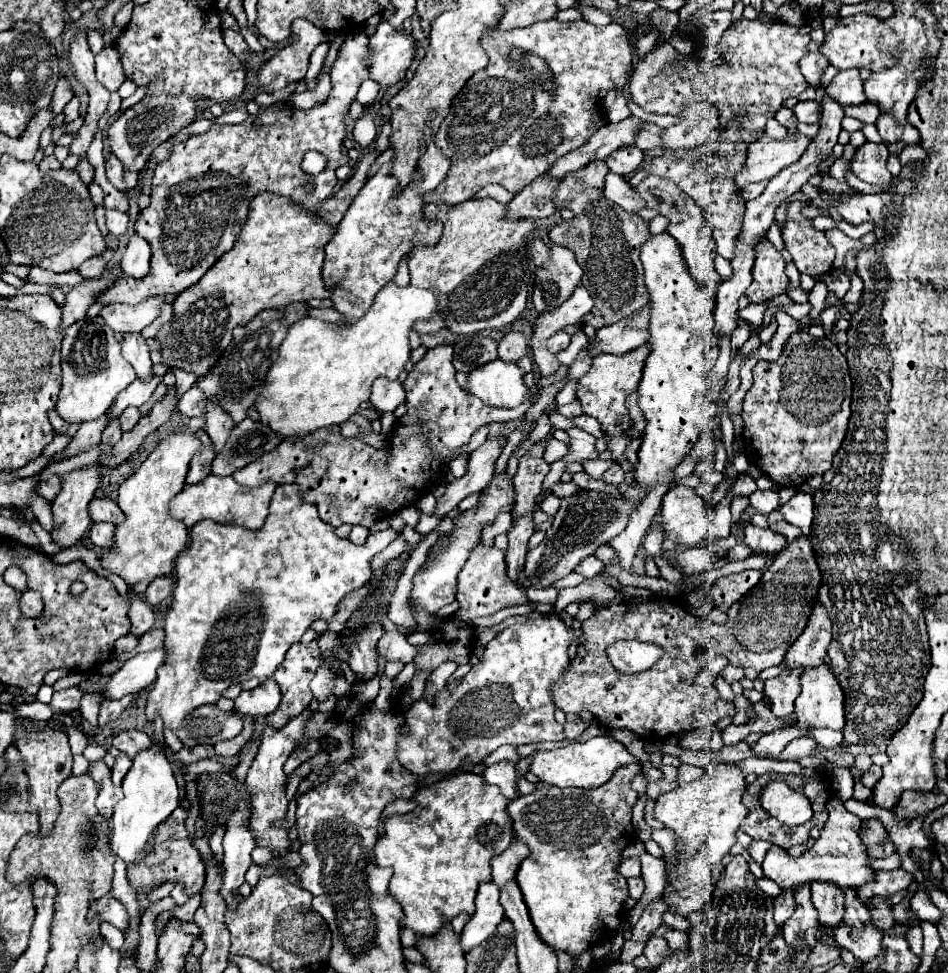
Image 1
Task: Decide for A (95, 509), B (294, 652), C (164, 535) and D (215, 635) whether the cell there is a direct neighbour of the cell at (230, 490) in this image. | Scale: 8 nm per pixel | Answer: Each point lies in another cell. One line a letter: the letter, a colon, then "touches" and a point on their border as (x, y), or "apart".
A: apart
B: apart
C: touches (172, 513)
D: touches (240, 526)

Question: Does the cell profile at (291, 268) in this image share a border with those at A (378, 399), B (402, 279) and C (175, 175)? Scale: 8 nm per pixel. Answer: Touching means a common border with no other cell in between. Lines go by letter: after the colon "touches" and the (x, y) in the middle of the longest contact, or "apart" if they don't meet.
A: apart
B: apart
C: touches (243, 227)

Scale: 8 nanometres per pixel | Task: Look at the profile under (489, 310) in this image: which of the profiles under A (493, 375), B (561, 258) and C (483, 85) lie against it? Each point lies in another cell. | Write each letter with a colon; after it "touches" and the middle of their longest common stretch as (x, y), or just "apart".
A: apart
B: touches (534, 275)
C: touches (448, 203)

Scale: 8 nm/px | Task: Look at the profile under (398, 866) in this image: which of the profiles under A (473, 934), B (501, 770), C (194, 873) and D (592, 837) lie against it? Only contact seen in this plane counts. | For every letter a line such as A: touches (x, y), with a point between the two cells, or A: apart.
A: touches (477, 894)
B: touches (495, 785)
C: apart
D: touches (510, 819)

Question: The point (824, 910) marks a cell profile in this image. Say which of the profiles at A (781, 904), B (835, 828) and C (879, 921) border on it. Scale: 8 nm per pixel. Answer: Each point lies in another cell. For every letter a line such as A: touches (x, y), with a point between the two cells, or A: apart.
A: apart
B: touches (827, 881)
C: apart

